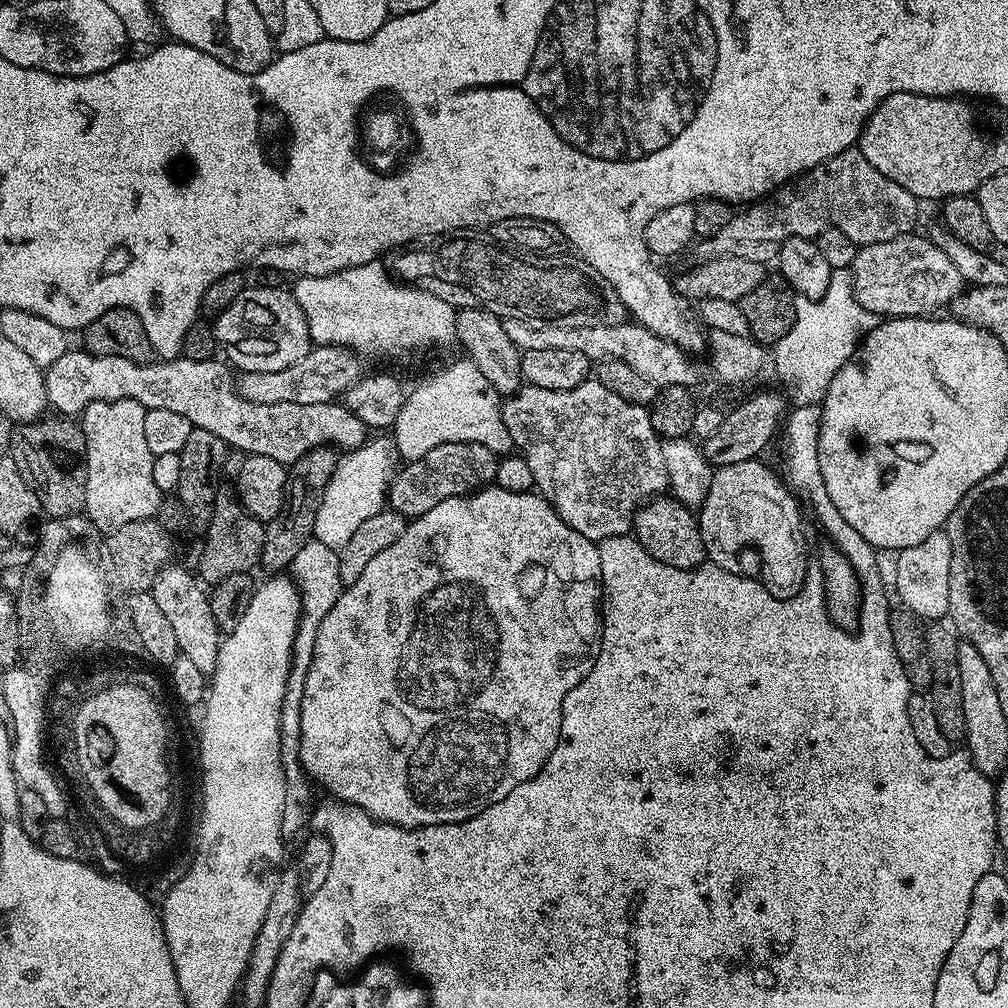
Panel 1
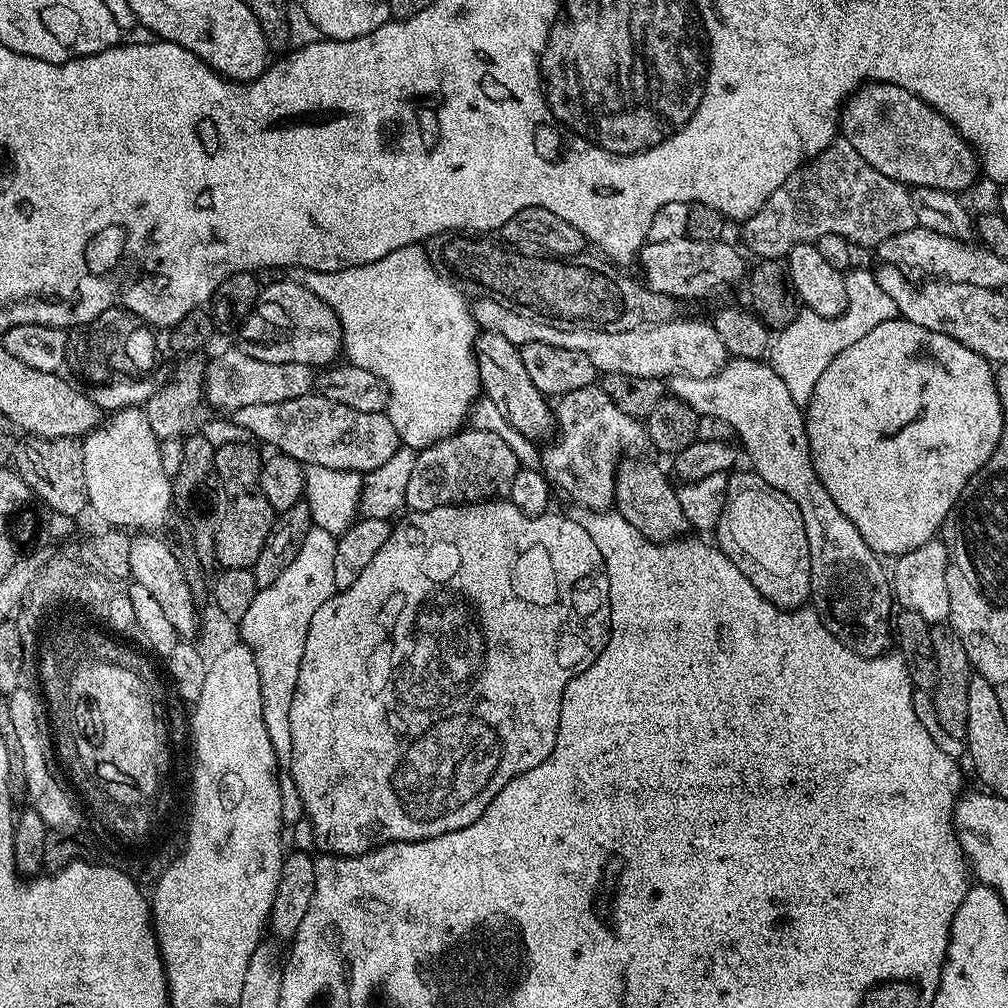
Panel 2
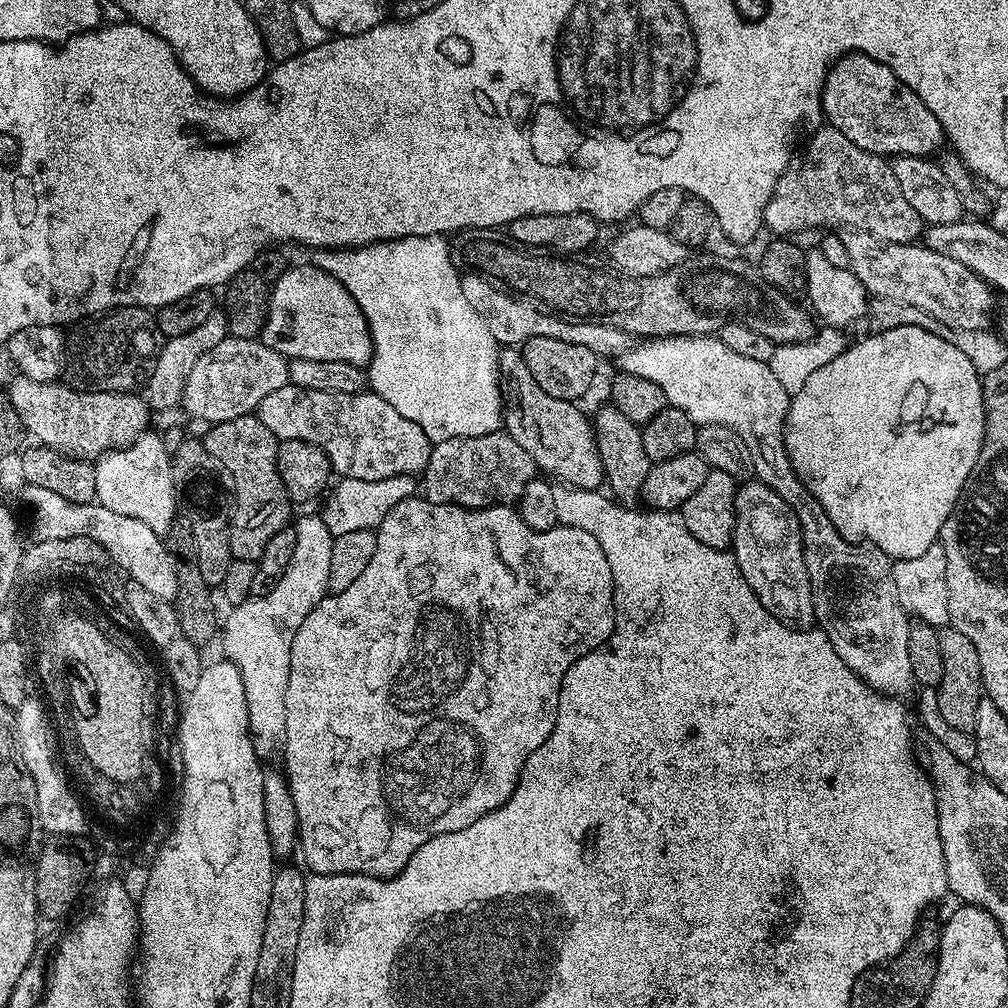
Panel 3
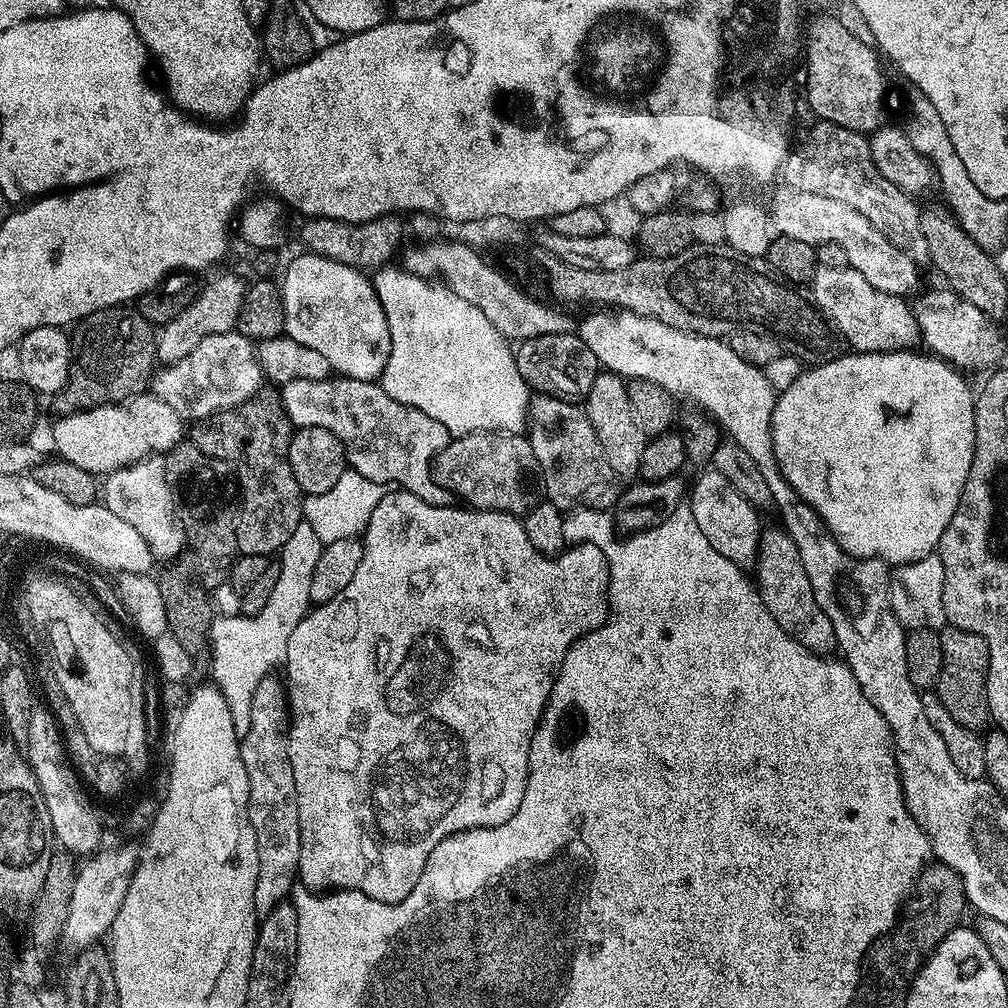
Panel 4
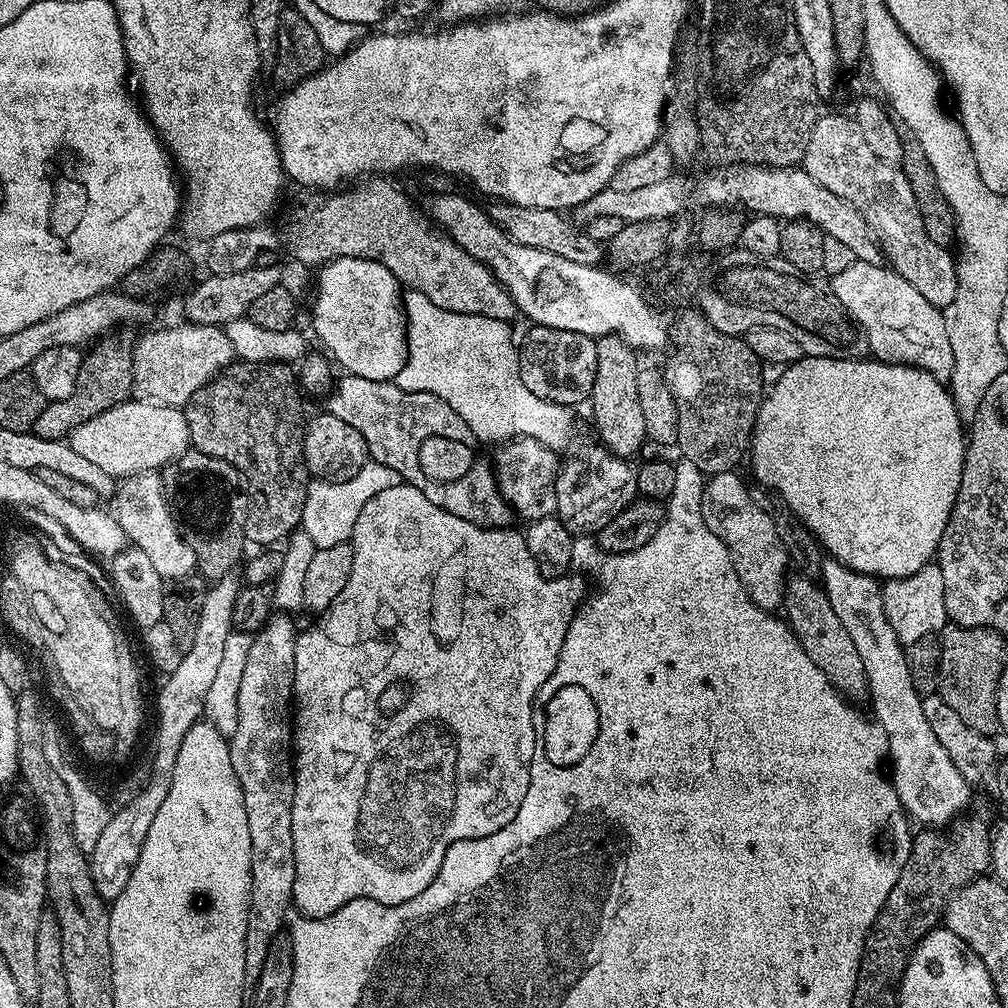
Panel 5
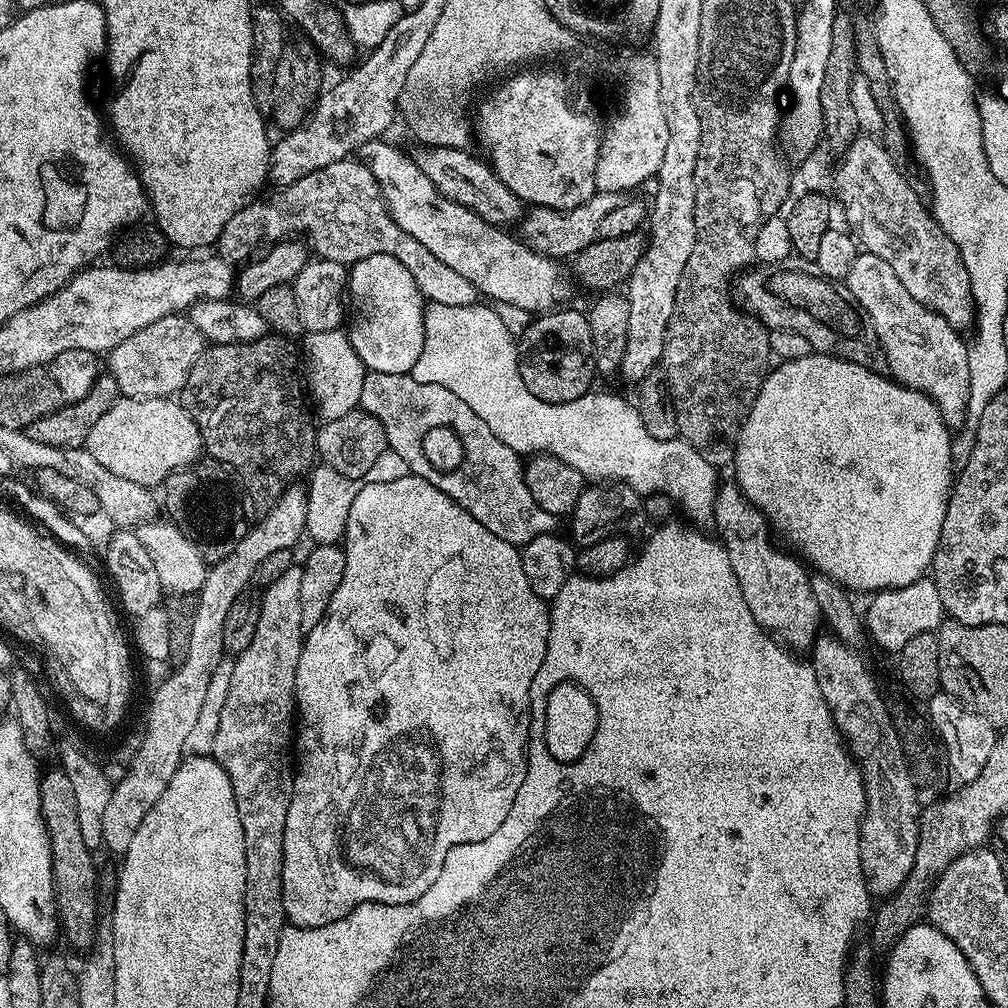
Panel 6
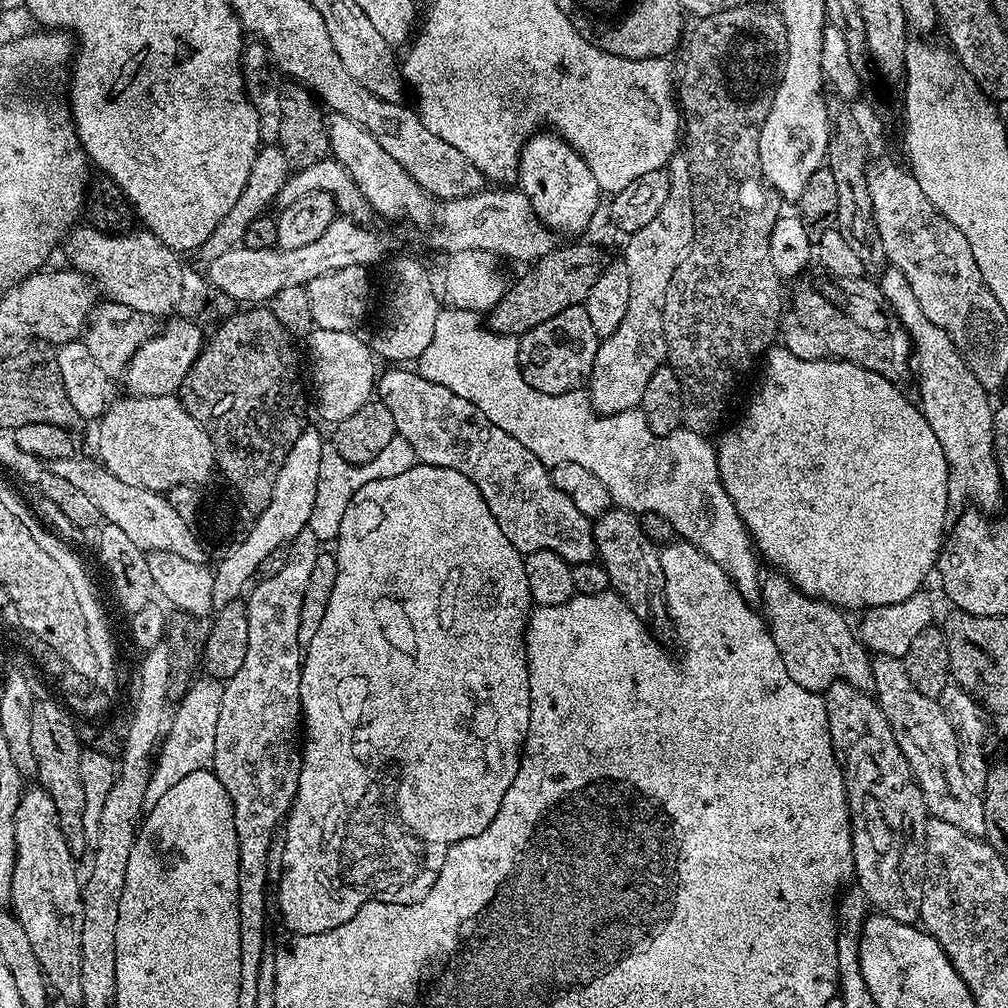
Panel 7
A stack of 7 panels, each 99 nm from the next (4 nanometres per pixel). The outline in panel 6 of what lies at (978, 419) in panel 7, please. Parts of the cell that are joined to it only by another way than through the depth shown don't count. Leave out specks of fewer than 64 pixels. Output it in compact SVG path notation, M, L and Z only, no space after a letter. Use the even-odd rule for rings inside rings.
M861 251L854 258L854 266L850 266L846 277L846 291L858 305L859 311L866 317L882 356L884 352L884 360L888 363L887 371L891 379L903 384L905 388L918 390L936 401L944 423L949 429L963 429L968 419L968 399L970 398L970 358L968 344L960 337L963 335L952 328L950 322L946 322L946 318L922 306L918 298L910 298L910 290L906 290L902 282L898 282L898 274L894 274L894 270L890 270L890 265L882 262L878 254Z

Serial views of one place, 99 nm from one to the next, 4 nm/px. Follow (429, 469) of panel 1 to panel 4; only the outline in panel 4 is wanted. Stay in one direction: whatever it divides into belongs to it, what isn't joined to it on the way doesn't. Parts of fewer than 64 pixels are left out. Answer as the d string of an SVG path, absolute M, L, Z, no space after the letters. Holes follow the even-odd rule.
M471 432L465 436L449 439L448 445L437 452L430 464L432 480L453 497L460 496L465 505L486 512L508 512L511 516L523 517L542 500L542 477L540 463L534 456L532 443L527 435L519 432Z

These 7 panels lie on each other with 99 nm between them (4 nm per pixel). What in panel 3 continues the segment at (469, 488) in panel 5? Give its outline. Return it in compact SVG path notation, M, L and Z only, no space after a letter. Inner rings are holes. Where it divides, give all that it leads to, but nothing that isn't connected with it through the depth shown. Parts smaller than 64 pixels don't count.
M287 384L282 386L282 390L274 390L274 394L266 394L266 398L262 398L258 415L262 426L273 432L277 440L301 440L303 444L319 448L332 463L333 473L340 478L349 476L374 482L395 476L415 477L423 473L432 453L433 441L429 440L422 426L418 426L418 422L410 422L410 418L402 418L386 398L371 390L326 394L323 390L306 390L296 384Z

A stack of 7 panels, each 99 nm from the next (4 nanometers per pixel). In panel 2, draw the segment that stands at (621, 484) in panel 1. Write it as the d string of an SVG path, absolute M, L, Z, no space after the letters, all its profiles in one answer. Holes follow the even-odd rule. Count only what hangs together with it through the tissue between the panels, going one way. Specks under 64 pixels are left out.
M598 386L559 397L554 404L554 424L560 427L560 433L548 449L541 451L544 477L559 495L561 492L566 499L573 500L573 505L590 512L611 509L616 499L616 470L622 457L625 453L643 453L640 451L649 447L645 425L630 414L622 414Z

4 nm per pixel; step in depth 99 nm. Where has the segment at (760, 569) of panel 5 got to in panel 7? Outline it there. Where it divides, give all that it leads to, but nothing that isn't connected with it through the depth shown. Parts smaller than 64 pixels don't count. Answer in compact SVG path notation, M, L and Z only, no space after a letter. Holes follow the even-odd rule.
M765 575L760 581L760 604L768 633L772 635L774 646L778 646L782 666L786 666L786 674L790 674L798 686L811 692L823 693L835 680L844 680L855 688L871 689L872 666L869 657L853 625L851 628L843 616L845 613L825 600L807 596L794 587L788 577L771 575Z

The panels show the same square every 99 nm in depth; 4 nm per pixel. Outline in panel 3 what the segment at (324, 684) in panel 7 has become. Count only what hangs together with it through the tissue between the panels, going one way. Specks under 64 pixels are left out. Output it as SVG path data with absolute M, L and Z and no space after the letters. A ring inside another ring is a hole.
M413 498L398 502L382 518L380 527L375 529L376 549L374 558L370 558L370 566L362 570L362 578L354 582L354 586L346 586L346 590L334 592L324 597L310 614L306 614L306 622L298 626L298 634L294 634L294 646L290 646L290 682L286 682L286 734L284 735L284 747L282 757L284 756L284 765L282 771L287 779L288 788L294 798L294 806L298 814L298 848L302 853L304 851L304 860L308 863L307 871L318 874L366 874L367 876L396 876L406 866L406 862L430 838L441 836L454 830L466 830L470 822L478 822L486 814L498 810L510 798L510 794L516 788L520 780L520 775L524 769L526 758L550 738L554 730L554 722L558 714L558 694L560 693L560 683L570 670L570 666L578 658L582 658L585 652L591 652L594 648L601 648L612 635L614 627L614 605L612 602L612 571L610 562L606 562L606 554L602 554L602 546L598 546L598 538L594 534L586 534L586 530L577 528L565 528L557 526L539 532L530 530L526 522L522 522L519 511L512 506L493 506L491 508L462 508L458 504L435 504L423 498Z

